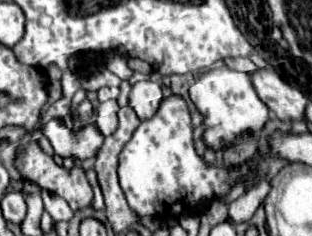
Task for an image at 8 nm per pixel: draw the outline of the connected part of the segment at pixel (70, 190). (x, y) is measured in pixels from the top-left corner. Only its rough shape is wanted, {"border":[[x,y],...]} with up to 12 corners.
{"border":[[38,143],[18,153],[22,177],[60,195],[76,211],[92,203],[80,167],[56,165]]}

